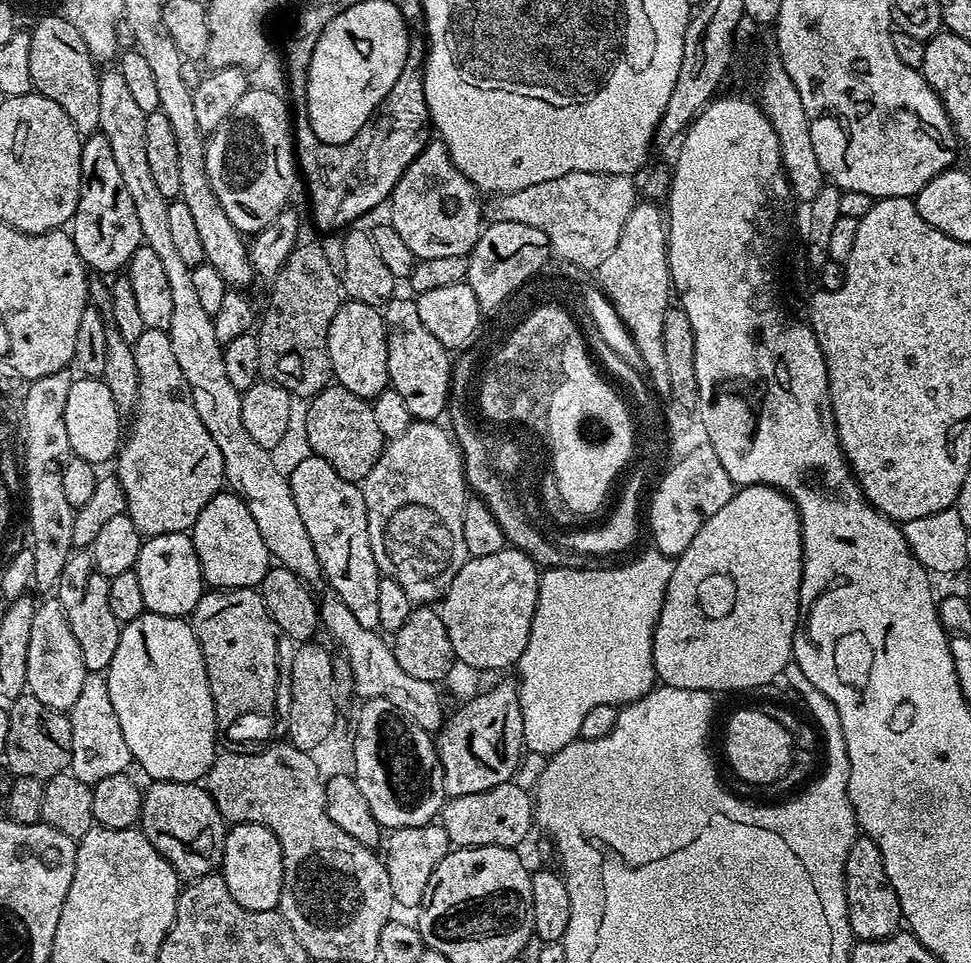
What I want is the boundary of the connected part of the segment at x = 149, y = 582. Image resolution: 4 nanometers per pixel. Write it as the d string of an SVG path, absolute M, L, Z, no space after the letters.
M188 532L147 537L138 550L134 571L142 589L144 607L154 614L187 617L206 591L198 554Z

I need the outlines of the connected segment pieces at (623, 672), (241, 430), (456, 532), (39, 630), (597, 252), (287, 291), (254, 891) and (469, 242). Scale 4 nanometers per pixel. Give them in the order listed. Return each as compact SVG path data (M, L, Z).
M649 550L641 554L637 560L621 563L619 568L602 570L601 568L549 568L540 577L540 589L538 590L538 602L534 610L534 622L530 626L530 638L526 642L526 650L522 650L518 661L520 668L520 680L518 687L520 690L520 705L522 706L522 726L524 727L524 746L530 753L537 752L541 758L547 758L552 753L562 750L570 741L577 739L581 735L580 727L584 724L584 719L595 710L599 704L616 704L623 706L633 704L638 698L642 698L647 692L652 691L657 683L658 677L656 667L652 661L652 643L656 633L656 623L662 610L662 602L666 594L666 586L670 582L672 573L673 557L664 556L661 552Z
M119 69L105 71L99 82L99 131L107 137L112 147L116 165L136 207L143 241L161 259L162 268L169 279L170 294L173 295L173 313L166 331L173 347L174 358L177 359L183 377L190 386L194 410L222 453L225 483L250 510L269 555L275 559L277 557L279 565L298 574L304 581L313 582L312 580L321 577L320 563L314 551L314 544L302 523L302 516L298 513L298 506L294 503L288 477L277 471L269 449L258 445L254 438L250 438L246 426L242 423L242 394L231 385L230 378L226 375L223 347L217 340L212 317L203 309L203 305L199 304L192 269L179 257L175 243L171 240L167 220L169 201L159 193L158 186L151 177L150 166L147 165L146 116L147 113L135 104L135 99L123 81Z
M421 420L412 423L406 434L398 434L398 438L385 443L378 462L374 462L374 470L370 470L362 482L362 491L370 530L370 550L374 550L374 562L381 577L398 582L413 605L435 605L446 594L450 582L454 582L454 574L458 574L470 558L466 538L462 538L466 499L464 461L451 431L440 422Z
M59 599L40 600L30 628L29 654L26 661L27 691L34 698L38 698L38 702L46 702L46 706L67 713L78 699L82 682L86 682L87 677L88 671L82 662L82 649L74 639L74 630L70 630L66 610L62 610Z
M571 172L562 174L562 178L550 178L550 182L538 182L534 186L526 186L526 190L514 190L495 197L490 204L490 216L493 221L522 222L522 226L534 226L542 230L548 239L548 247L564 260L569 260L576 268L595 270L600 267L602 258L618 246L618 238L622 235L622 226L626 226L626 218L630 218L630 210L638 203L638 184L631 176L622 174L602 174L601 172Z
M300 242L292 249L271 284L268 309L265 312L263 309L255 333L260 375L291 392L293 397L317 396L334 380L328 335L330 322L334 322L334 314L338 314L342 303L342 280L337 265L322 245Z
M234 824L229 827L224 843L222 875L226 890L234 894L234 902L251 912L279 909L284 885L284 855L278 838L266 826Z
M436 138L410 162L394 186L390 197L390 223L417 260L450 258L454 254L467 256L486 224L486 208L480 205L480 199L482 196L476 185L454 166L444 141Z

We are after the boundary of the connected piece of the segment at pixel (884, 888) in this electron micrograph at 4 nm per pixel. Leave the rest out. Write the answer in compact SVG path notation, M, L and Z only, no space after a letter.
M857 835L854 846L850 846L850 854L846 854L844 889L850 930L857 941L884 940L901 927L898 894L894 894L894 886L890 886L886 878L886 866L882 866L882 854L869 836Z

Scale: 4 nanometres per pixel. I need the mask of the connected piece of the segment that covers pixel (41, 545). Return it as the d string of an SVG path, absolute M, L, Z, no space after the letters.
M65 370L46 374L42 378L31 381L28 392L28 422L29 431L26 441L26 450L23 457L23 483L22 488L28 491L28 528L32 531L30 547L34 554L34 574L32 584L40 587L44 594L57 587L62 578L62 570L66 570L66 562L74 549L74 518L76 513L66 499L62 490L62 469L72 457L70 437L66 434L66 394L70 394L70 386L74 379L71 371Z

